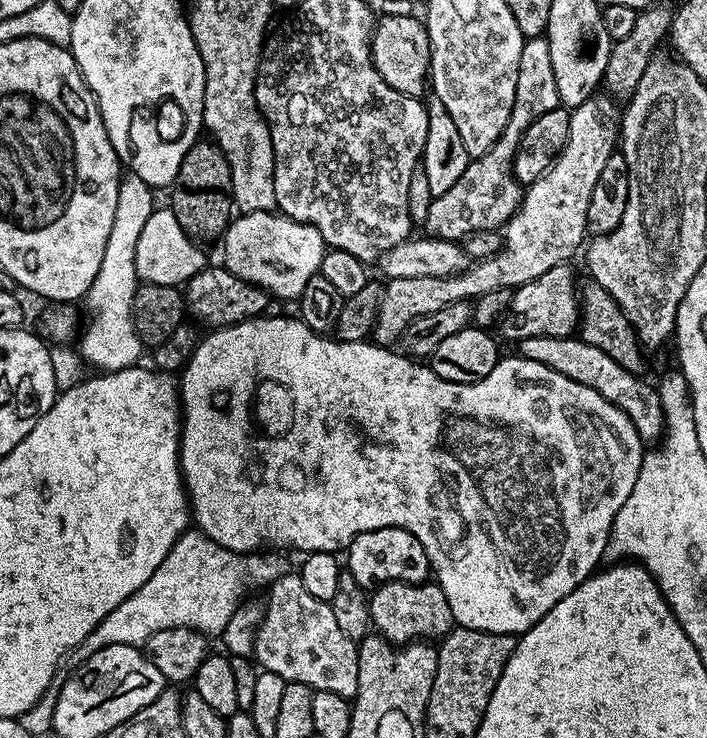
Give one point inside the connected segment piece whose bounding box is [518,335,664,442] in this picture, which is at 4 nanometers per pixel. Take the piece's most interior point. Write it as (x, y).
(574, 358)

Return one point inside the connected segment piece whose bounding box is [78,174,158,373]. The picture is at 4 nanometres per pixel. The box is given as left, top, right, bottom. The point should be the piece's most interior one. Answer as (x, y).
(109, 341)

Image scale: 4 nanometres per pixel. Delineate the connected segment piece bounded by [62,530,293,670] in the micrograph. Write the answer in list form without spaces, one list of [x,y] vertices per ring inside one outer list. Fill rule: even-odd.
[[[199,530],[185,532],[178,538],[178,542],[174,542],[170,554],[166,554],[166,558],[162,558],[162,566],[158,566],[158,570],[154,570],[154,574],[150,574],[150,582],[146,582],[146,586],[142,586],[137,592],[130,594],[130,598],[126,598],[126,602],[122,602],[117,608],[110,610],[110,614],[106,614],[104,621],[77,648],[71,648],[62,661],[63,667],[68,670],[74,669],[82,662],[86,662],[86,658],[90,658],[90,654],[111,644],[143,645],[154,634],[158,634],[158,630],[167,628],[192,628],[195,632],[220,634],[240,604],[249,594],[255,593],[252,592],[255,588],[267,589],[278,578],[287,576],[293,571],[291,562],[284,556],[287,555],[280,550],[235,552],[218,546],[218,542],[214,542]]]

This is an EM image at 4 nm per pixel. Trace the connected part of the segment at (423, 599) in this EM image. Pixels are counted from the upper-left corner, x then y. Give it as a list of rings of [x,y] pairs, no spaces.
[[[390,582],[381,584],[371,593],[368,601],[371,627],[384,639],[397,646],[413,642],[436,642],[448,635],[454,627],[450,614],[450,602],[435,582],[407,584]]]

